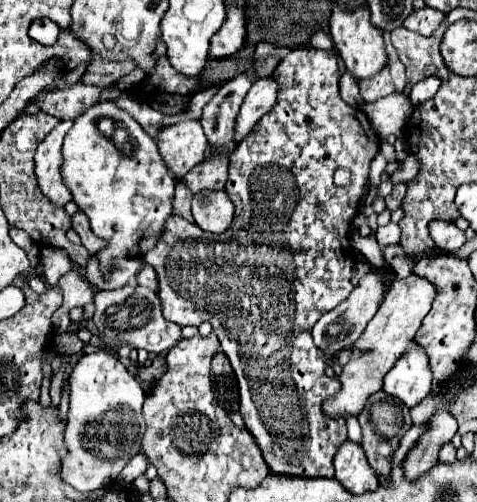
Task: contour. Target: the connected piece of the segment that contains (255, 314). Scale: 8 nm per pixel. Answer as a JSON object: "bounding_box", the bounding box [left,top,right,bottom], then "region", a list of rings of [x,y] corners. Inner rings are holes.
{"bounding_box":[144,47,380,477],"region":[[[302,47],[302,49],[292,49],[276,67],[274,75],[280,79],[280,95],[276,105],[254,125],[254,129],[250,131],[250,135],[246,135],[236,151],[230,155],[230,171],[228,171],[228,181],[226,181],[226,193],[232,199],[236,213],[234,213],[234,221],[230,225],[230,229],[226,229],[224,233],[206,233],[202,231],[196,223],[190,223],[186,219],[180,219],[178,215],[172,215],[172,219],[168,219],[168,223],[164,225],[164,235],[160,235],[160,243],[156,243],[156,247],[152,251],[148,251],[148,255],[144,257],[146,263],[150,263],[160,279],[160,303],[162,303],[162,315],[164,319],[178,323],[178,325],[200,325],[202,321],[210,321],[212,329],[216,331],[218,339],[220,339],[220,347],[226,353],[226,357],[232,363],[232,369],[236,373],[238,379],[238,387],[240,387],[240,415],[244,417],[246,429],[252,433],[252,437],[256,439],[256,443],[260,445],[264,459],[270,467],[272,473],[286,473],[286,475],[300,475],[300,477],[334,477],[334,455],[338,451],[338,447],[348,439],[346,435],[346,423],[344,417],[332,417],[328,419],[328,415],[324,413],[322,405],[326,399],[334,397],[342,385],[336,377],[328,377],[326,371],[326,353],[316,347],[314,339],[312,339],[312,327],[314,323],[326,315],[328,311],[332,311],[334,307],[338,307],[350,293],[352,293],[352,269],[356,263],[356,255],[354,249],[350,245],[350,227],[354,217],[360,213],[362,207],[362,195],[368,187],[370,181],[370,163],[372,159],[378,155],[380,149],[380,137],[376,135],[376,131],[372,129],[368,117],[348,105],[340,93],[338,93],[338,79],[340,79],[340,63],[334,51],[320,51],[314,47]],[[338,169],[348,169],[350,171],[350,181],[346,185],[336,185],[334,183],[334,173]]]}

